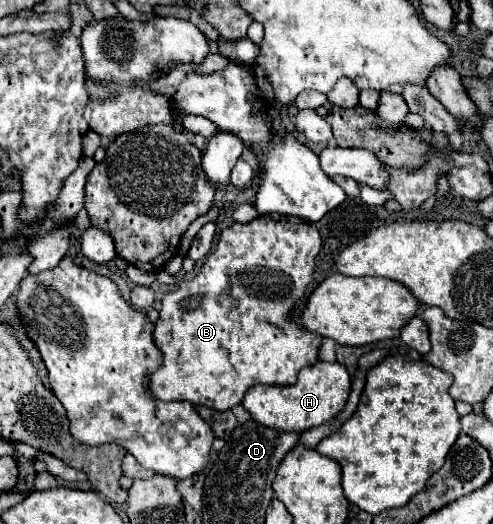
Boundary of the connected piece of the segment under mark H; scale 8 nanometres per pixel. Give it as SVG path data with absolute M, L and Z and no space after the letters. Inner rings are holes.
M318 360L316 364L302 368L298 374L298 382L292 386L264 386L264 384L252 386L246 392L242 406L262 426L304 432L332 420L344 408L348 394L350 394L348 370L338 362Z

